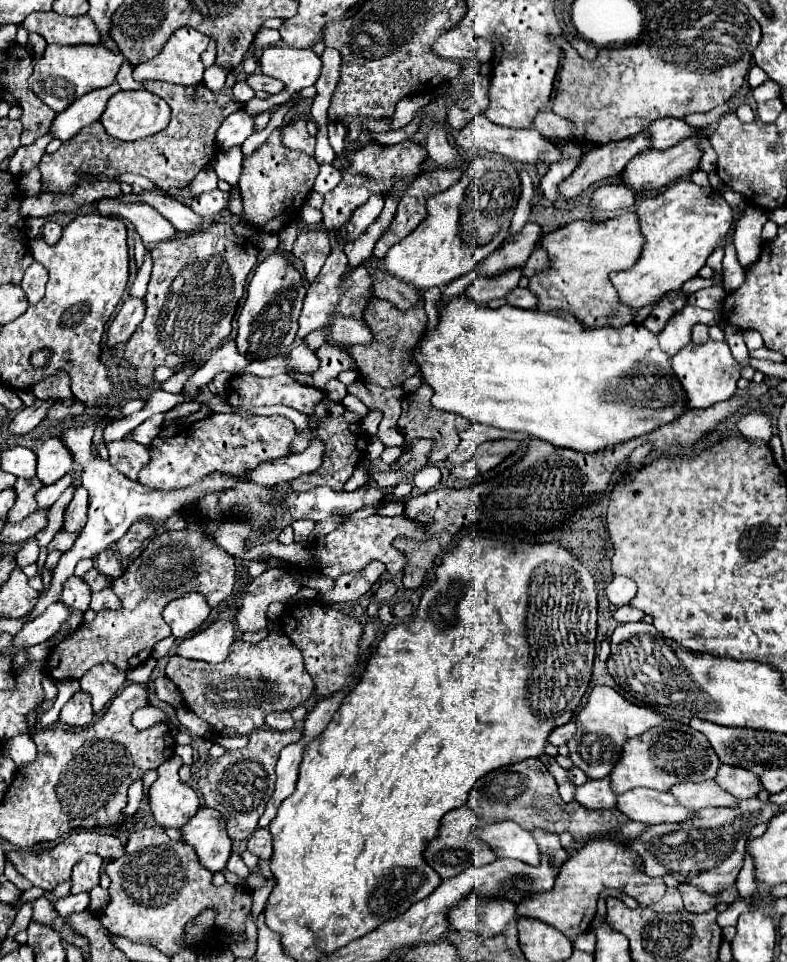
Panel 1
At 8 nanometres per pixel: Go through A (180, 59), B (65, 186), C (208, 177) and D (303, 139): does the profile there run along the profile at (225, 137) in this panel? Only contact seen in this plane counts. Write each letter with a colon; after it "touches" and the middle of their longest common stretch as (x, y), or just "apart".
A: apart
B: touches (220, 125)
C: apart
D: apart

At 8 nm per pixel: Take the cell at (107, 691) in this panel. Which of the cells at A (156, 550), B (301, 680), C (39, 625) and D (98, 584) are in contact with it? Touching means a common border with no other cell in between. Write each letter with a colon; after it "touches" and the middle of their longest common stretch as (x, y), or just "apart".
A: touches (100, 664)
B: apart
C: apart
D: apart

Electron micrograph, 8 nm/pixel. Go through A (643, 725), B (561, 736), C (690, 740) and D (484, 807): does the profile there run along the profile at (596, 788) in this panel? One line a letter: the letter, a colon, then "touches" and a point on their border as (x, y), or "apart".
A: touches (599, 778)
B: apart
C: touches (611, 788)
D: touches (591, 808)

